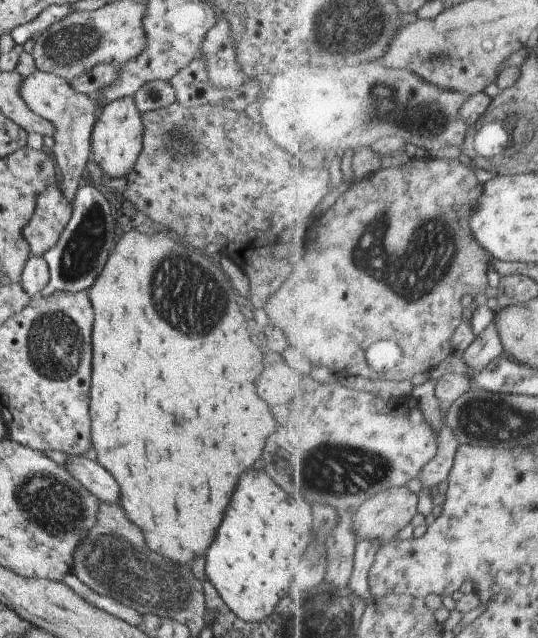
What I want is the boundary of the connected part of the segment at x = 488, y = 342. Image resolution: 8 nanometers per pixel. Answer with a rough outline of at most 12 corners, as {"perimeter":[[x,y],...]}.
{"perimeter":[[493,320],[463,355],[467,375],[478,373],[505,354]]}

